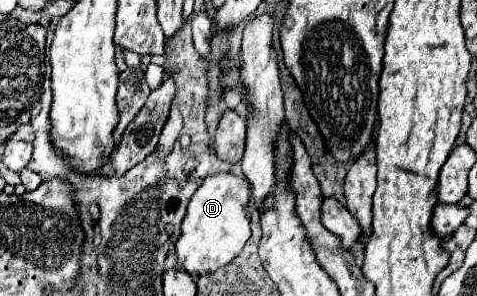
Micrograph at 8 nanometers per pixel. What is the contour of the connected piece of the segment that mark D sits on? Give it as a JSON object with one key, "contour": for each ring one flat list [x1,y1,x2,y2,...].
{"contour":[[226,174,208,176,202,186,194,192,188,212,182,222,182,234,176,242,178,264,192,276,212,274,218,268,226,266,234,260,250,238,250,218,248,218,248,202,250,202,250,184,248,180]]}

